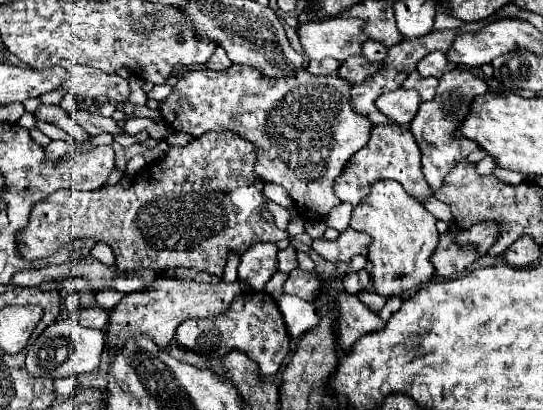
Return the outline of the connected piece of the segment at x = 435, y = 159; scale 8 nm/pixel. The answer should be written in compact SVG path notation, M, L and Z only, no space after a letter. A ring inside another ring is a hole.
M449 71L439 79L439 87L437 87L437 95L431 101L423 101L415 119L411 121L409 129L415 135L415 141L423 153L423 175L425 181L429 183L431 191L435 193L441 185L445 175L463 159L467 159L469 153L473 153L477 149L477 145L471 145L471 141L463 141L455 137L455 129L457 125L463 121L463 117L467 117L469 109L471 109L471 101L477 95L487 93L487 85L483 79L479 79L477 75L473 75L471 71Z

